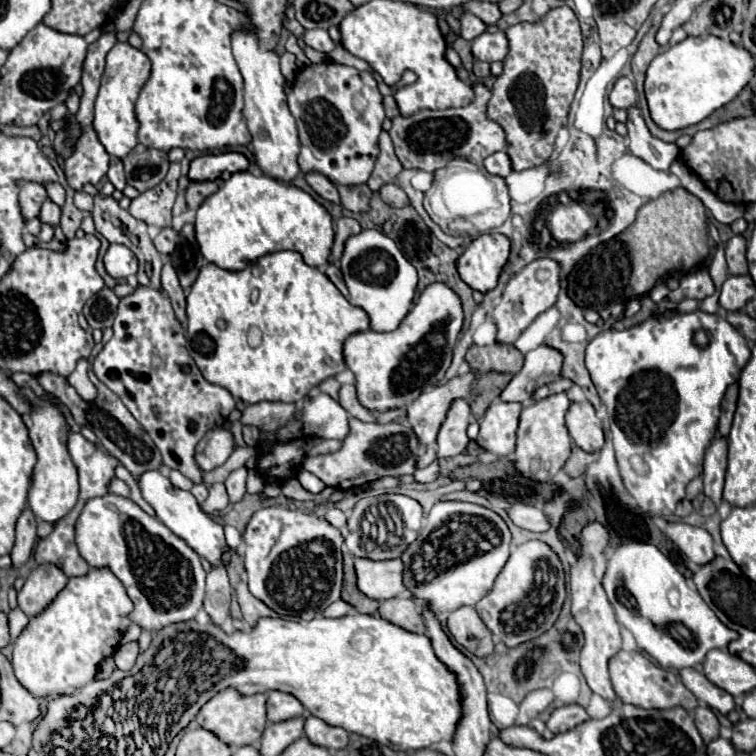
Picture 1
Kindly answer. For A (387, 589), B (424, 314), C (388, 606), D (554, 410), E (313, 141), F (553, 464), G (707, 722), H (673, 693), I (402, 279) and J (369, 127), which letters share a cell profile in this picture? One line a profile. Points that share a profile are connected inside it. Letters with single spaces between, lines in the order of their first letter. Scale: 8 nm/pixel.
A
B
C
D F
E J
G
H
I

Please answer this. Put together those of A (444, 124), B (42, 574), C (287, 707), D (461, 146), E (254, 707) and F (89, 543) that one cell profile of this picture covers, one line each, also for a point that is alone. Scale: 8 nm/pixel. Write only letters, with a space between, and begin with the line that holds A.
A D
B
C
E
F

